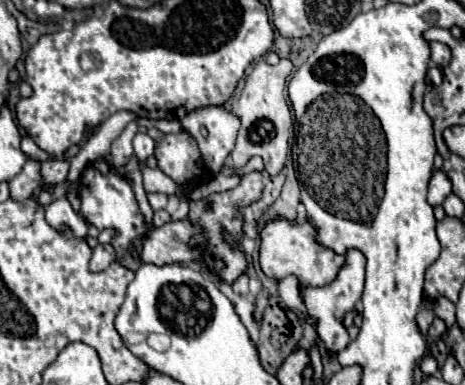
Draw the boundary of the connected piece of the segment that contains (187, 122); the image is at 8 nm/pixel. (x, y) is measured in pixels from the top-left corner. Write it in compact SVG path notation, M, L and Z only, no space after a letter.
M205 107L187 113L181 119L181 125L197 141L205 169L211 173L221 171L235 147L235 137L241 125L239 119L223 107Z

